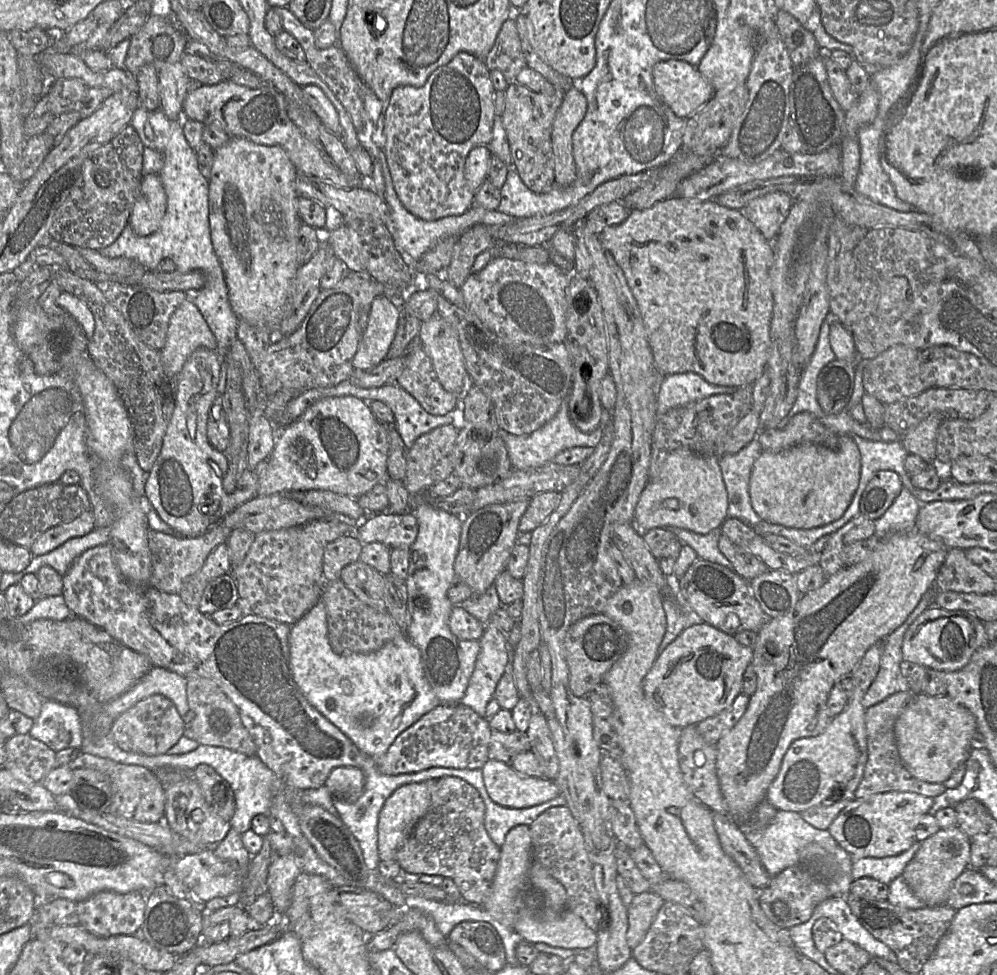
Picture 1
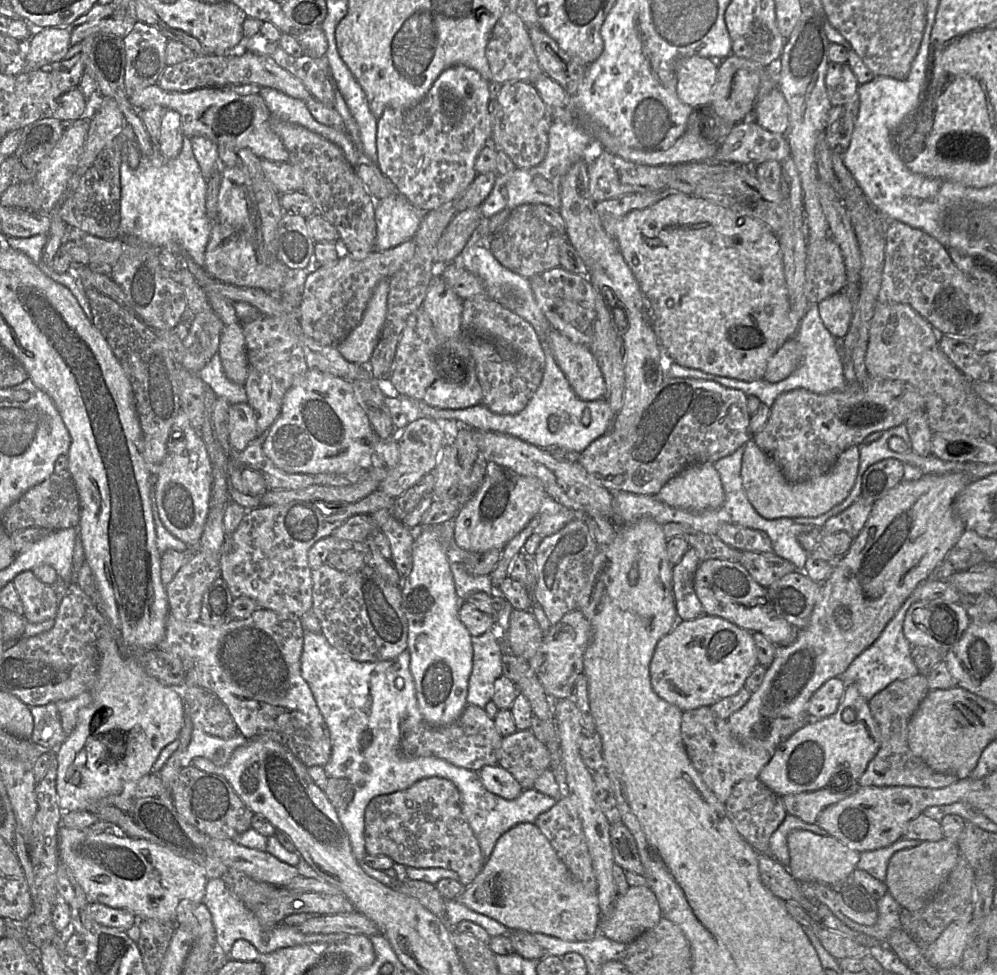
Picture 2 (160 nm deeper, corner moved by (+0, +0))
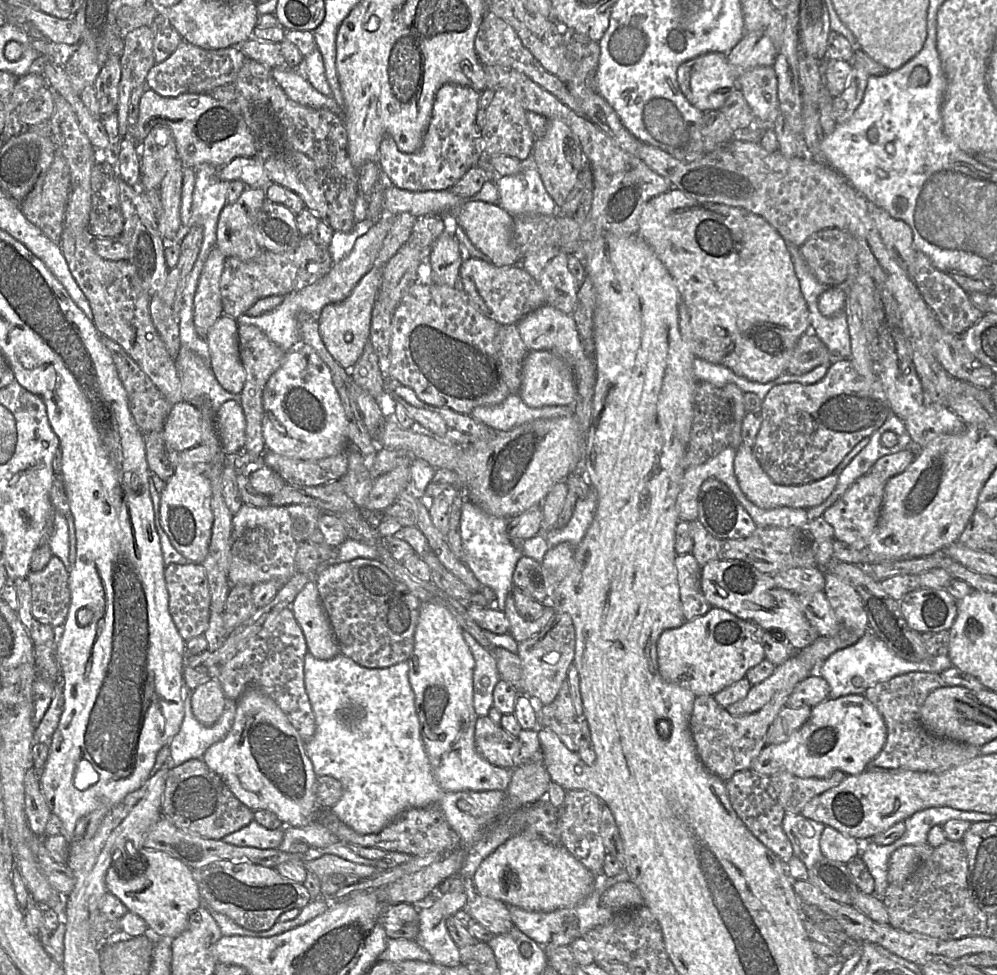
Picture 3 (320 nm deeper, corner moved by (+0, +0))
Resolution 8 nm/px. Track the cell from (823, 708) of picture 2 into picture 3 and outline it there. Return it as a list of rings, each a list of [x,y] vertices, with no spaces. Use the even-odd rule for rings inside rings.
[[[812,674],[801,681],[787,699],[786,705],[792,708],[815,707],[829,698],[830,686],[818,674]]]

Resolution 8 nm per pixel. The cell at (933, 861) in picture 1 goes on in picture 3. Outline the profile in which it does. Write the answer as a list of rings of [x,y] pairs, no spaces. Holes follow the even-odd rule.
[[[928,843],[905,845],[895,850],[888,862],[888,883],[902,884],[933,851]]]

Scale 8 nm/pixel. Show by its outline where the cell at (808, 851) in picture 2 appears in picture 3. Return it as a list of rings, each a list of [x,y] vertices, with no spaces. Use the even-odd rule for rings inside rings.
[[[825,826],[819,845],[826,858],[842,863],[847,863],[859,854],[858,839],[843,834],[830,826]]]

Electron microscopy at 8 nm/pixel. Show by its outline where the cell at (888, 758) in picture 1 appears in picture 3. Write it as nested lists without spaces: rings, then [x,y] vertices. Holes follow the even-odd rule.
[[[909,672],[880,682],[865,692],[884,718],[887,739],[884,747],[867,765],[866,770],[874,772],[899,773],[920,771],[940,773],[964,764],[981,754],[980,747],[930,734],[920,718],[921,707],[927,696],[944,686],[940,673]]]

